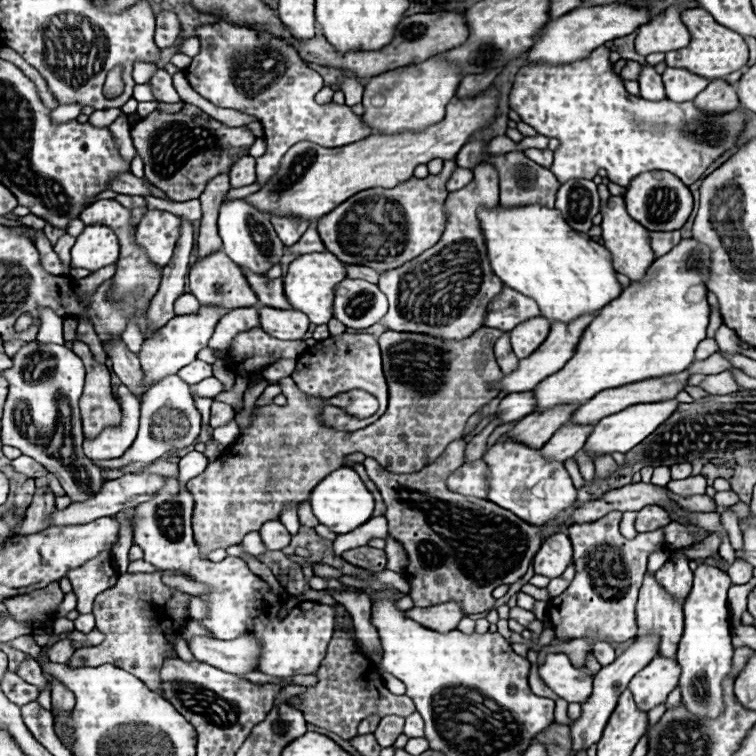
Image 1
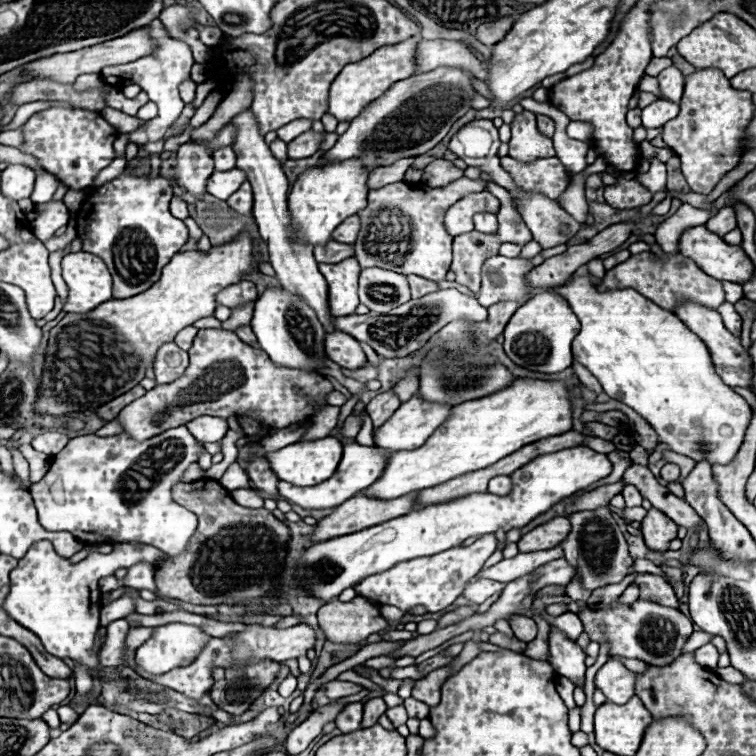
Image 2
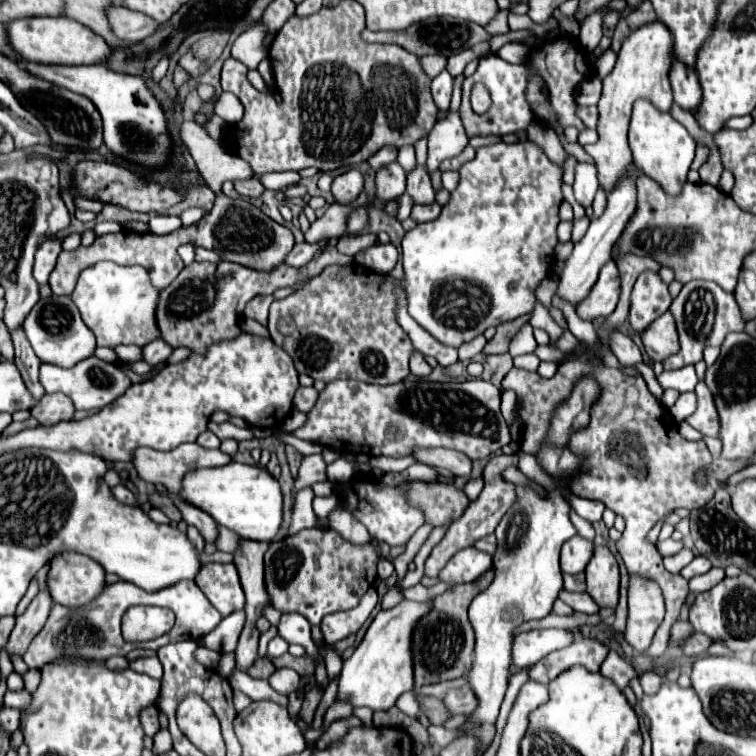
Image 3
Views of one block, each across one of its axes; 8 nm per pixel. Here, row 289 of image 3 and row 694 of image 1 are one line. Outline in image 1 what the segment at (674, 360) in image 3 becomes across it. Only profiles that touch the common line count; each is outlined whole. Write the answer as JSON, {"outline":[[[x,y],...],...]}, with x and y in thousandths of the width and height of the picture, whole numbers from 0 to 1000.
{"outline":[[[923,746],[918,754],[918,775],[905,796],[905,839],[897,852],[897,878],[902,884],[899,910],[907,937],[918,947],[947,950],[955,942],[955,897],[966,889],[968,876],[968,836],[960,783],[968,775],[966,765],[944,749]]]}

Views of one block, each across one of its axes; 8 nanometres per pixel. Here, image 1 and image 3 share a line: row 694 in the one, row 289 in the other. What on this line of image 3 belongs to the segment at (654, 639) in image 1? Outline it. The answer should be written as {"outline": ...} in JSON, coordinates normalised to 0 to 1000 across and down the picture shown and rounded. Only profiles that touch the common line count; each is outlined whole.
{"outline":[[[807,344],[794,365],[791,373],[786,376],[783,386],[778,394],[772,394],[772,399],[767,399],[767,405],[762,405],[762,415],[770,423],[788,423],[794,418],[807,418],[817,402],[817,392],[820,392],[820,365],[817,365],[817,354],[815,349]]]}

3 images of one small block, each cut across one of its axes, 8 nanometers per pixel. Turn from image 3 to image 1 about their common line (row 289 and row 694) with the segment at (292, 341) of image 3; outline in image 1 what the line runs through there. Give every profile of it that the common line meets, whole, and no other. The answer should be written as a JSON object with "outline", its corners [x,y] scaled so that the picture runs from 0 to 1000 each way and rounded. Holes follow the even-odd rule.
{"outline":[[[447,833],[444,847],[437,849],[429,878],[423,878],[423,886],[418,889],[418,894],[421,894],[421,902],[415,907],[407,907],[407,913],[397,918],[399,929],[389,931],[389,937],[402,942],[405,955],[439,966],[455,979],[466,979],[474,971],[471,968],[474,958],[492,944],[500,944],[503,950],[516,944],[537,950],[550,939],[548,929],[537,918],[524,921],[508,907],[508,899],[497,889],[497,878],[471,865],[466,857],[466,847],[452,833]],[[458,910],[476,910],[476,913],[458,913]]]}

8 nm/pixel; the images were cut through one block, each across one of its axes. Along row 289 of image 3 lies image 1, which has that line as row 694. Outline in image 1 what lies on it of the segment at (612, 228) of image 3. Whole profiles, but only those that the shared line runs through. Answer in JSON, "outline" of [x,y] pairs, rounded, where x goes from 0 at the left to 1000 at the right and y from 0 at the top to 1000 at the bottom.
{"outline":[[[728,865],[714,881],[714,897],[749,929],[775,929],[783,921],[783,894],[759,884],[746,865]]]}

